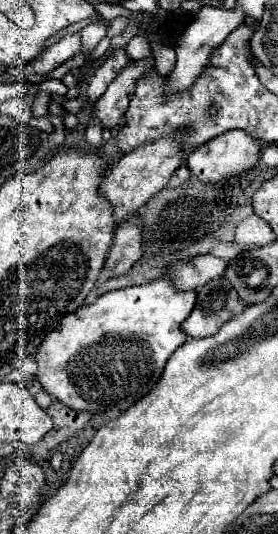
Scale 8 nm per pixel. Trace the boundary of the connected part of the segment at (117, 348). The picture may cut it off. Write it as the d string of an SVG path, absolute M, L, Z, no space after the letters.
M167 278L143 286L105 292L93 304L85 304L73 314L61 318L57 328L45 336L35 354L35 362L39 366L35 378L47 394L73 410L99 412L113 406L123 412L157 384L169 356L185 344L187 338L181 334L181 322L191 314L195 298L195 292L177 292Z

